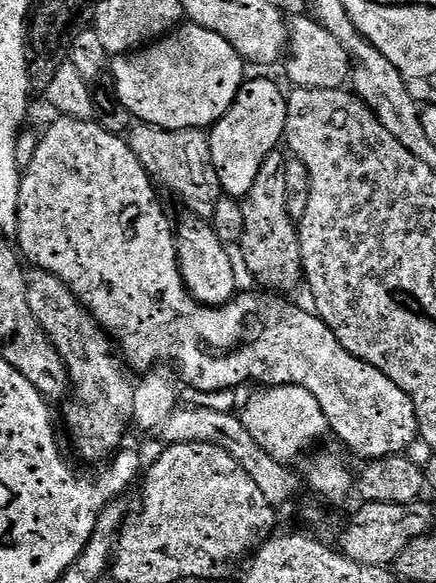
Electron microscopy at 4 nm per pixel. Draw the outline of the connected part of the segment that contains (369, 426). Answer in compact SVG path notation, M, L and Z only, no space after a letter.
M63 115L57 119L59 121L46 134L43 132L39 136L36 155L32 155L32 163L25 166L22 173L20 207L18 208L20 223L18 224L16 245L23 258L29 259L31 257L38 264L37 268L39 270L56 275L78 296L79 301L90 310L90 314L98 320L103 330L109 333L116 342L121 356L131 370L149 371L161 366L163 363L169 363L189 388L191 385L192 388L199 389L203 395L218 393L222 389L236 390L239 386L249 386L250 381L262 381L258 383L266 387L271 385L303 385L316 395L322 410L330 420L333 432L335 434L338 432L356 452L363 453L366 459L405 454L409 450L406 448L414 440L416 442L419 440L418 420L413 408L406 407L403 413L386 413L386 409L394 409L401 401L405 402L407 400L406 393L400 391L400 387L396 387L396 383L392 383L392 379L385 377L379 369L349 353L336 339L336 335L332 335L332 331L328 326L317 315L302 308L301 304L294 302L293 305L290 299L282 295L275 295L270 291L258 291L262 293L245 293L245 291L242 291L235 296L234 300L217 307L204 305L198 301L187 288L186 280L182 278L182 268L178 266L178 238L175 222L173 220L170 222L165 207L158 202L159 190L156 188L150 174L140 163L140 159L132 151L129 140L125 136L117 137L116 134L109 133L104 126L97 125L97 120L94 119L82 121L79 118Z

